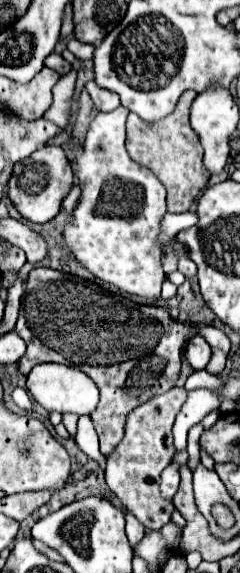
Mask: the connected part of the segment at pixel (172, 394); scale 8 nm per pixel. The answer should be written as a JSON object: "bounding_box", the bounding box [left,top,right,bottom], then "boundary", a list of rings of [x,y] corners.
{"bounding_box":[106,387,188,531],"boundary":[[[172,387],[168,393],[152,397],[138,405],[126,421],[126,435],[116,449],[106,457],[106,483],[110,491],[122,501],[122,505],[134,513],[134,517],[150,531],[162,529],[174,511],[172,501],[160,497],[160,473],[172,463],[176,447],[172,443],[172,425],[180,413],[188,391]]]}

